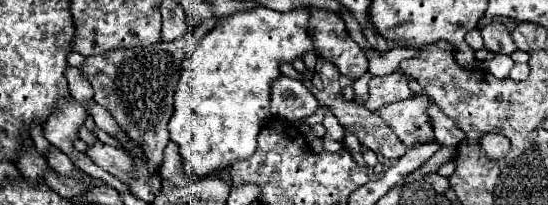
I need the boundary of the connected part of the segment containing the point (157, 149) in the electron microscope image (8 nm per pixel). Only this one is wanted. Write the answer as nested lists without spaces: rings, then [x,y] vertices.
[[[203,24],[185,34],[175,42],[157,42],[145,48],[131,50],[113,50],[103,56],[87,58],[81,68],[95,90],[95,102],[107,108],[119,126],[127,132],[129,138],[143,146],[143,152],[149,158],[149,170],[155,174],[163,162],[163,150],[169,142],[167,122],[173,114],[173,94],[179,84],[179,70],[191,46],[199,40]]]

